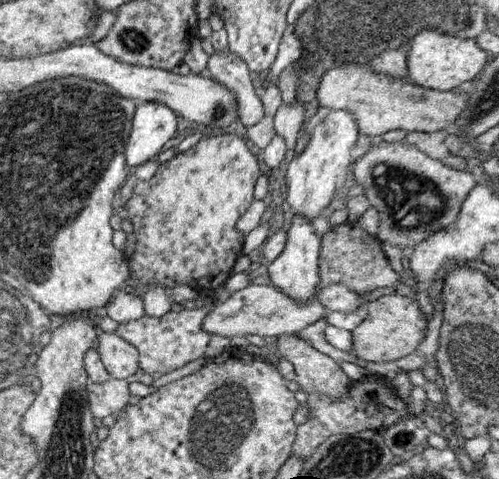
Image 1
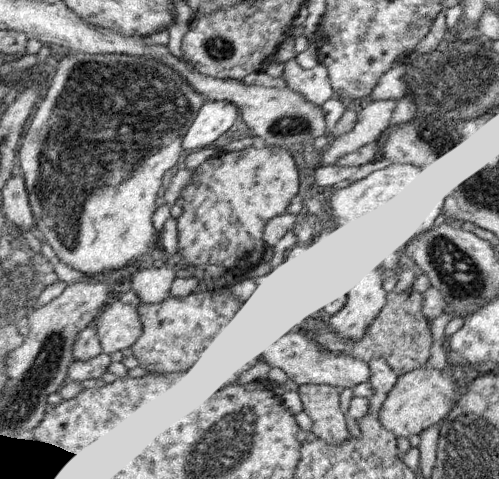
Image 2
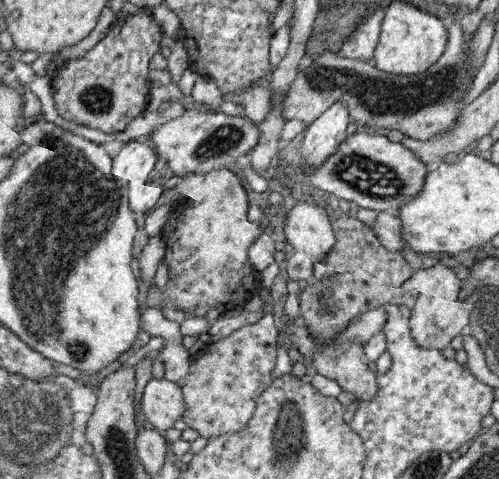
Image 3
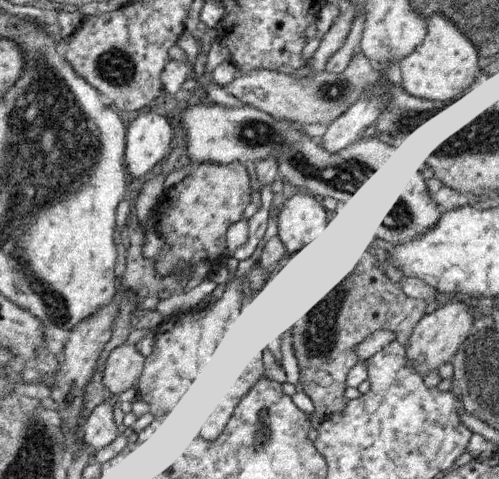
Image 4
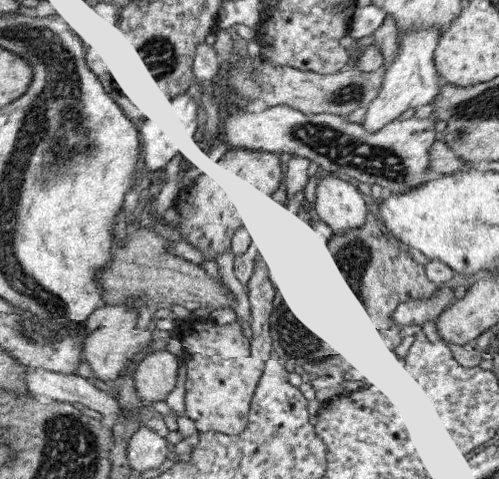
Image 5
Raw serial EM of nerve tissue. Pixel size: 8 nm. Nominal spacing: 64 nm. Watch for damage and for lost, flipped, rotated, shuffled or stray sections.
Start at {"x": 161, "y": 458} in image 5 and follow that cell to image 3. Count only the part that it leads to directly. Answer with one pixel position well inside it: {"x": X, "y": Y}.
{"x": 149, "y": 446}

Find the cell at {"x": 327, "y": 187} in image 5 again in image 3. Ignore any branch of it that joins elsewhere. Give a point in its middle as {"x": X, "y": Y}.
{"x": 308, "y": 230}

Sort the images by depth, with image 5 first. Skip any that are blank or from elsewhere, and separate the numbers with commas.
5, 4, 3, 2, 1

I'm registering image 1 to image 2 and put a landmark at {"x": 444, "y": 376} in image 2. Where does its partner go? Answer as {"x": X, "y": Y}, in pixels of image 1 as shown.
{"x": 419, "y": 295}

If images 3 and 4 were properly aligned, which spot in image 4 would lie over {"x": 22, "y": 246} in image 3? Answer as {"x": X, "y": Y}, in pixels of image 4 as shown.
{"x": 4, "y": 193}

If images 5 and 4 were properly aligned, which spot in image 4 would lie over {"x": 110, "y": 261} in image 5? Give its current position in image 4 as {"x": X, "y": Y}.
{"x": 110, "y": 254}

